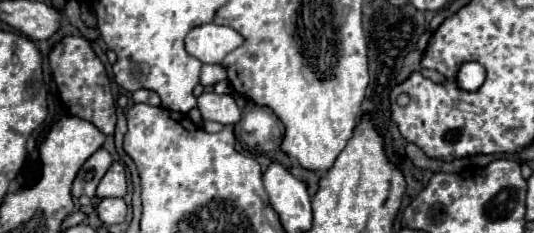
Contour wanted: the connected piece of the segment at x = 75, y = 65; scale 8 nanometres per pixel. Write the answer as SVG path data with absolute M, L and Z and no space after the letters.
M66 37L62 43L54 47L50 53L50 67L52 77L58 85L60 97L68 109L68 113L78 115L90 123L94 123L102 133L112 135L116 127L116 111L114 111L114 97L110 93L110 81L102 61L92 51L90 43L84 37Z

